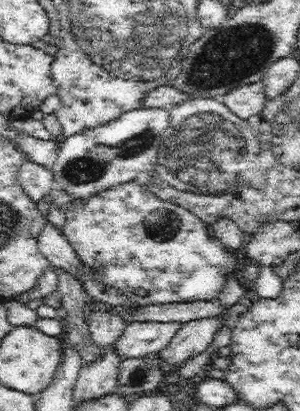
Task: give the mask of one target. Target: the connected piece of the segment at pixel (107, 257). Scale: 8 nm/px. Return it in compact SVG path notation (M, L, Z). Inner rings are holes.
M138 181L121 183L116 185L116 187L112 187L112 189L106 189L106 191L96 193L94 197L88 200L74 200L64 206L63 211L65 213L65 223L62 232L67 237L70 244L72 244L74 250L76 250L77 256L81 259L81 262L84 262L86 266L94 269L94 274L92 276L95 280L99 281L100 284L116 288L118 293L125 295L138 306L195 302L206 299L211 300L218 297L218 294L222 291L228 274L240 276L240 259L236 258L236 255L233 255L232 250L228 250L215 236L208 236L206 232L208 231L208 227L206 227L206 224L204 224L200 218L192 214L192 212L188 211L188 209L184 209L170 201L162 201L156 198L156 195L149 189L148 184L140 185Z

